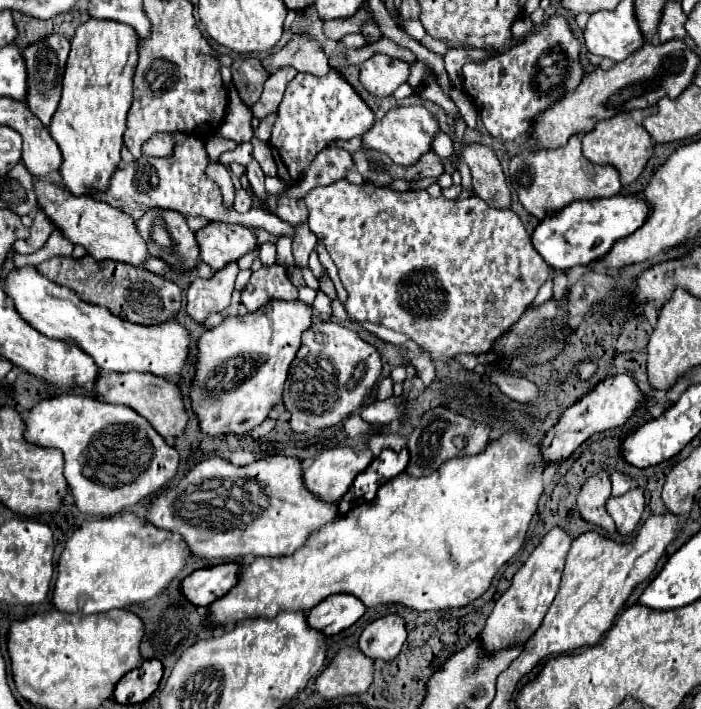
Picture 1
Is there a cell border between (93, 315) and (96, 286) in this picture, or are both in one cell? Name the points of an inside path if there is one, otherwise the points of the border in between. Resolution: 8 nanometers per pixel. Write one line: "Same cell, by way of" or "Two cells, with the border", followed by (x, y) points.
Two cells, with the border (43, 274), (48, 280), (60, 286), (67, 286), (70, 290), (76, 292), (82, 300), (90, 304), (104, 306), (114, 316), (133, 323), (147, 325)

